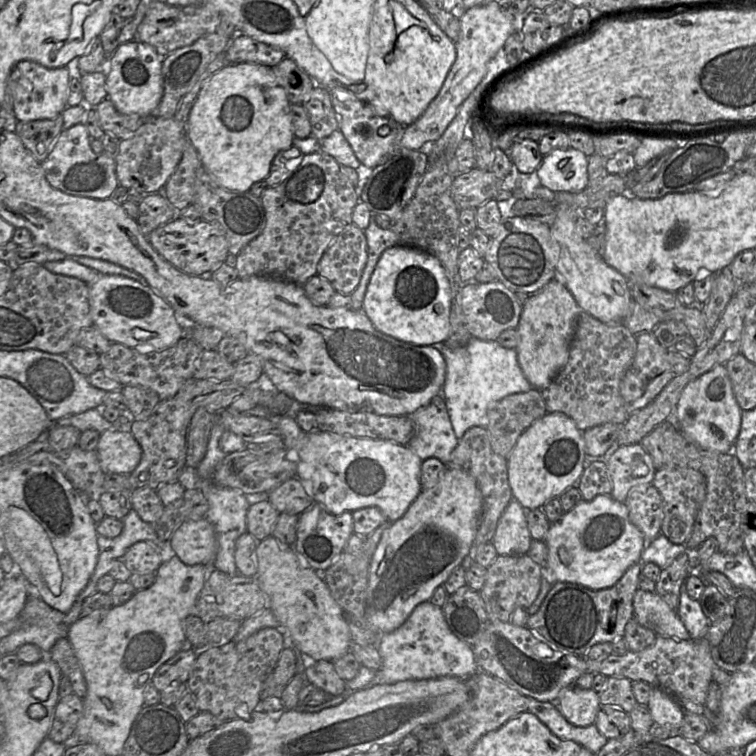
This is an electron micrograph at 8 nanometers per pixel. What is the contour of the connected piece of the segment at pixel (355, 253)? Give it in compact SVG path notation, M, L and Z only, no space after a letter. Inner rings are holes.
M351 223L322 255L317 275L329 281L337 292L350 295L360 282L367 256L365 232Z

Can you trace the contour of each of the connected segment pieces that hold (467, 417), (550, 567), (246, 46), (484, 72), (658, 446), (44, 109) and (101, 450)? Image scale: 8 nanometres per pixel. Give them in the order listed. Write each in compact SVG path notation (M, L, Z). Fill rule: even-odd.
M471 338L465 346L458 348L449 348L442 342L433 344L433 347L440 351L446 362L446 378L441 394L458 440L471 427L487 426L487 411L492 403L533 388L519 366L516 349L505 348L497 340Z
M611 494L610 495L597 495L591 501L581 500L570 511L564 512L563 515L554 523L550 523L549 530L544 540L547 549L547 566L546 571L548 575L555 579L555 582L570 582L586 587L590 590L600 590L612 587L616 584L625 571L634 563L640 562L640 556L645 548L645 539L643 534L636 528L629 519L629 513L626 505L623 502L616 501Z
M241 33L230 40L225 53L229 63L251 62L268 67L274 67L286 58L282 50Z
M496 3L475 6L463 12L460 17L460 33L455 42L456 60L439 93L424 113L415 122L405 126L399 143L400 149L424 150L443 135L455 118L461 104L488 75L489 61L517 29L517 20L507 7L500 7Z
M664 421L644 436L640 443L651 456L656 470L667 466L683 466L700 471L706 479L706 496L697 514L692 533L686 542L688 551L695 551L710 537L717 540L718 551L738 554L744 551L742 509L748 499L745 492L744 468L736 455L706 451L689 441L676 424Z
M23 60L11 71L7 86L12 98L13 114L17 121L53 119L67 107L69 81L73 75L72 66L46 68L36 62Z
M130 432L101 433L96 453L104 473L130 475L139 465L142 449Z

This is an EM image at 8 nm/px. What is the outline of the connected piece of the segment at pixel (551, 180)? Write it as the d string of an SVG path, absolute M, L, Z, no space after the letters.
M554 149L543 156L541 164L537 168L537 175L542 186L551 191L577 193L589 186L588 156L577 149Z

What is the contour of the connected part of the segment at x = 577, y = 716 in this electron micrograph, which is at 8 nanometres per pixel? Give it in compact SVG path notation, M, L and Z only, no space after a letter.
M576 685L564 688L555 704L571 724L579 727L594 724L601 706L599 694L593 688L582 689Z

